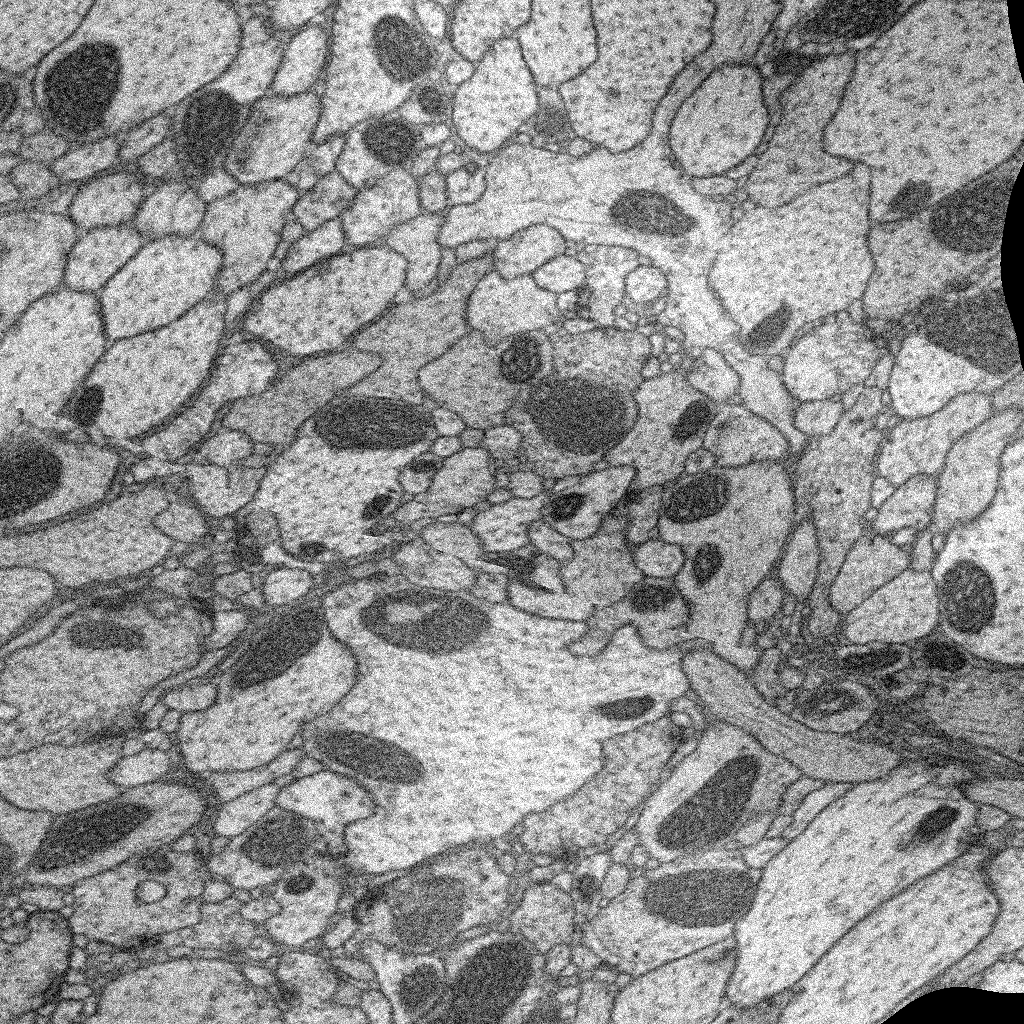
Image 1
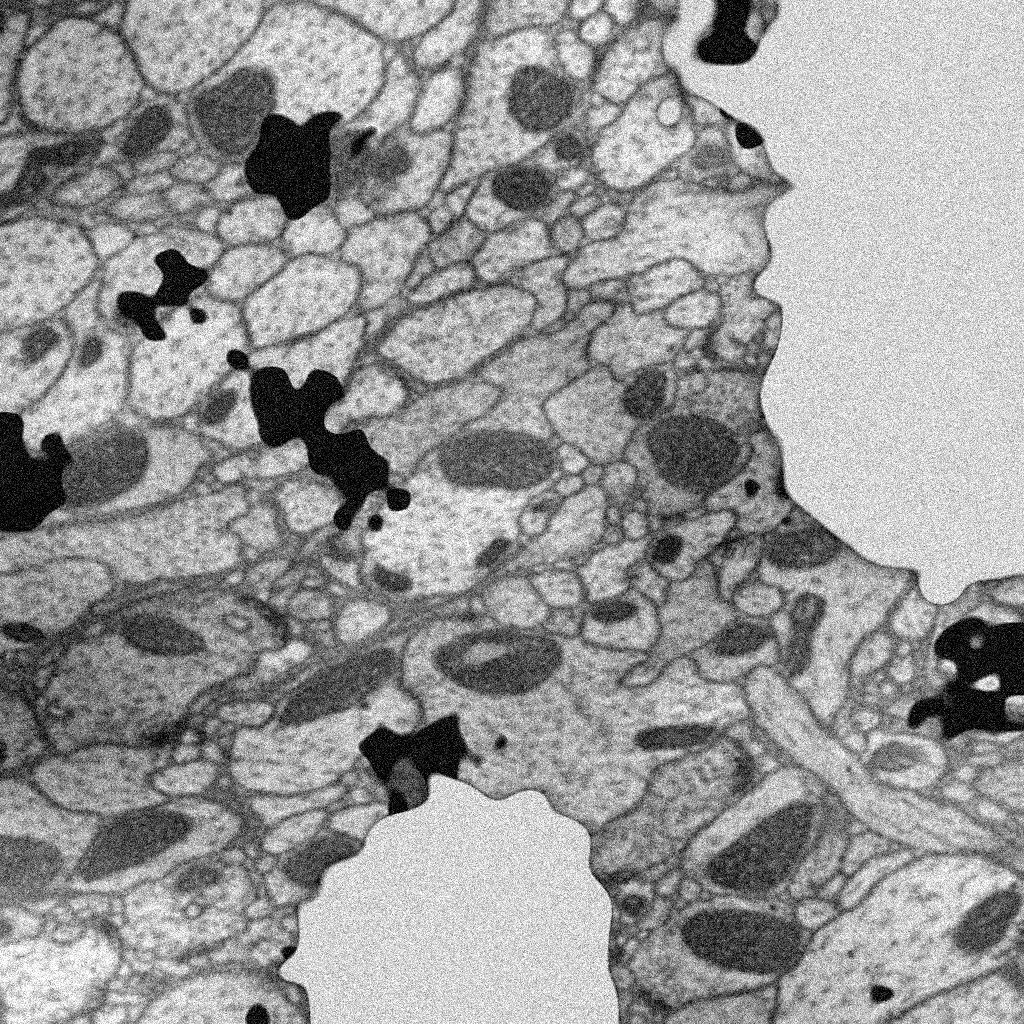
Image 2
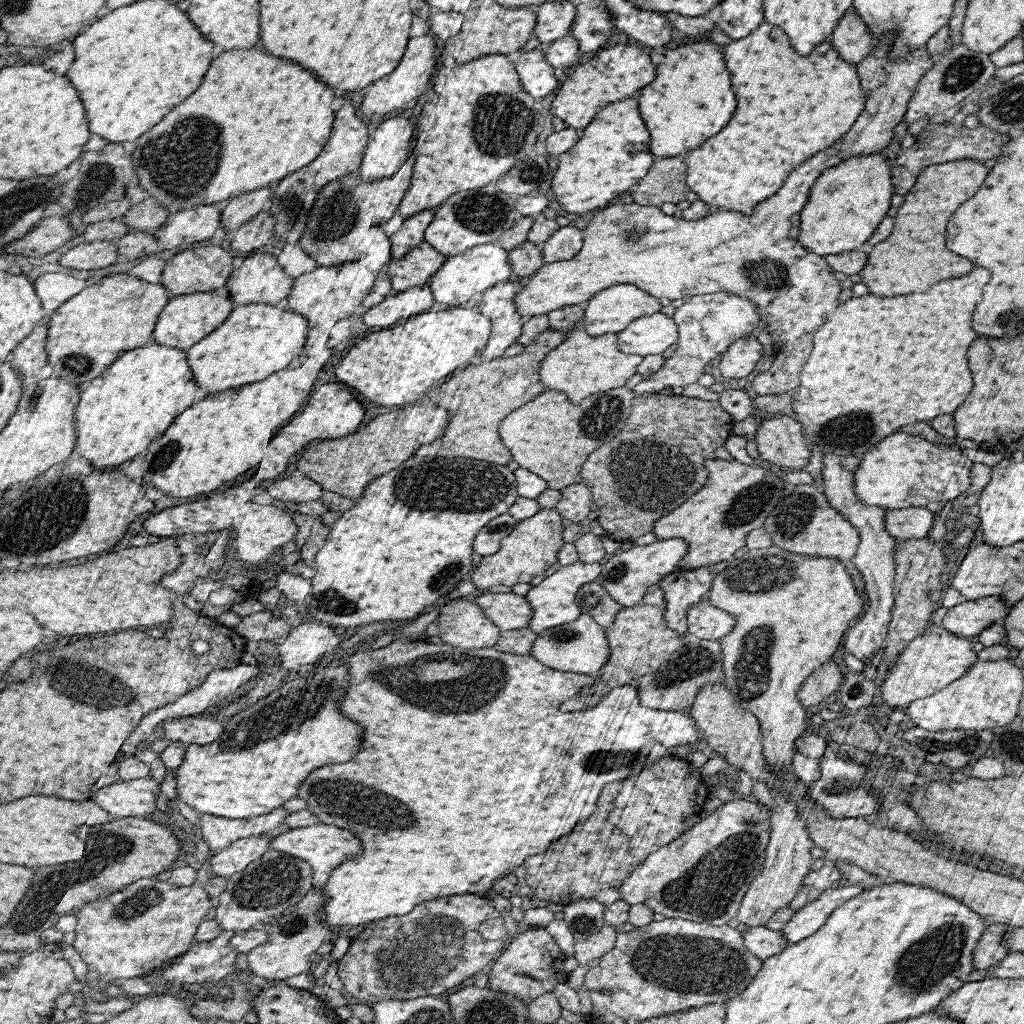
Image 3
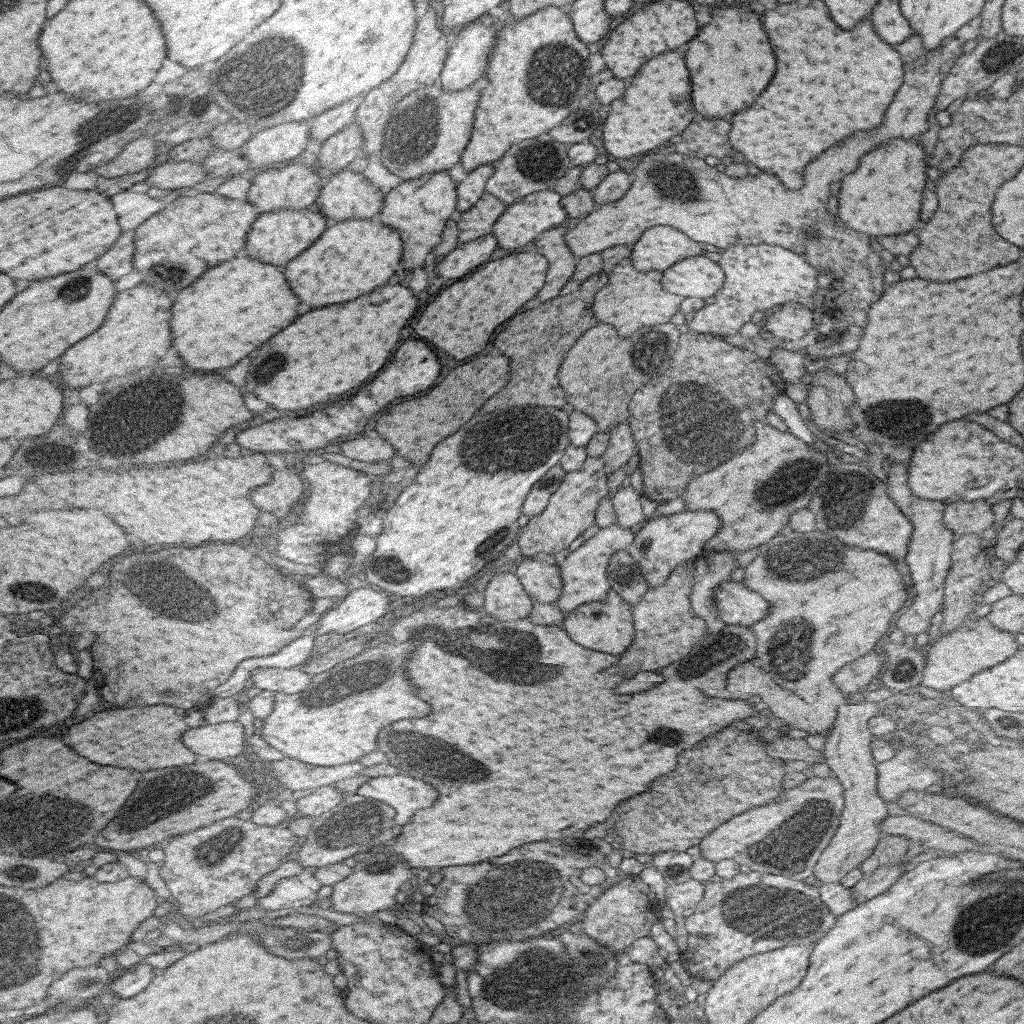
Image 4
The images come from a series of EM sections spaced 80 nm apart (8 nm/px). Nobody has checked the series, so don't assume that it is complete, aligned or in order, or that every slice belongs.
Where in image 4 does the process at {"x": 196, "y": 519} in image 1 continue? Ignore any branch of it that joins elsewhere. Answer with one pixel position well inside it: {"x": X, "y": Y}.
{"x": 278, "y": 498}

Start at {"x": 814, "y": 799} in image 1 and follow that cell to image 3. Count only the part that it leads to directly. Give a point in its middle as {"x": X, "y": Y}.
{"x": 805, "y": 922}

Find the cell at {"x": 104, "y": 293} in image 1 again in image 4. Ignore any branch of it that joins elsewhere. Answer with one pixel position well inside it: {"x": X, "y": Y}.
{"x": 356, "y": 256}

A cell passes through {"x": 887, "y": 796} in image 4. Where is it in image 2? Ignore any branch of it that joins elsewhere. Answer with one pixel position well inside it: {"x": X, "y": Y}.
{"x": 913, "y": 762}

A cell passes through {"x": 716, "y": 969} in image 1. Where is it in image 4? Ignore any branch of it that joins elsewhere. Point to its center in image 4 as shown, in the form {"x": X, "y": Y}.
{"x": 732, "y": 1003}

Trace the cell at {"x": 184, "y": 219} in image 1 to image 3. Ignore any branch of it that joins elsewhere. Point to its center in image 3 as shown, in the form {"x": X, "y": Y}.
{"x": 261, "y": 279}

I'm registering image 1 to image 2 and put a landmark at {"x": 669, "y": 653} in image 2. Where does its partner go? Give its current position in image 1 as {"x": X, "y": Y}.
{"x": 601, "y": 624}

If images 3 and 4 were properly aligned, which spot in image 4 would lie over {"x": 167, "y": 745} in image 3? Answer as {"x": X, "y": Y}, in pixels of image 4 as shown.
{"x": 261, "y": 695}

